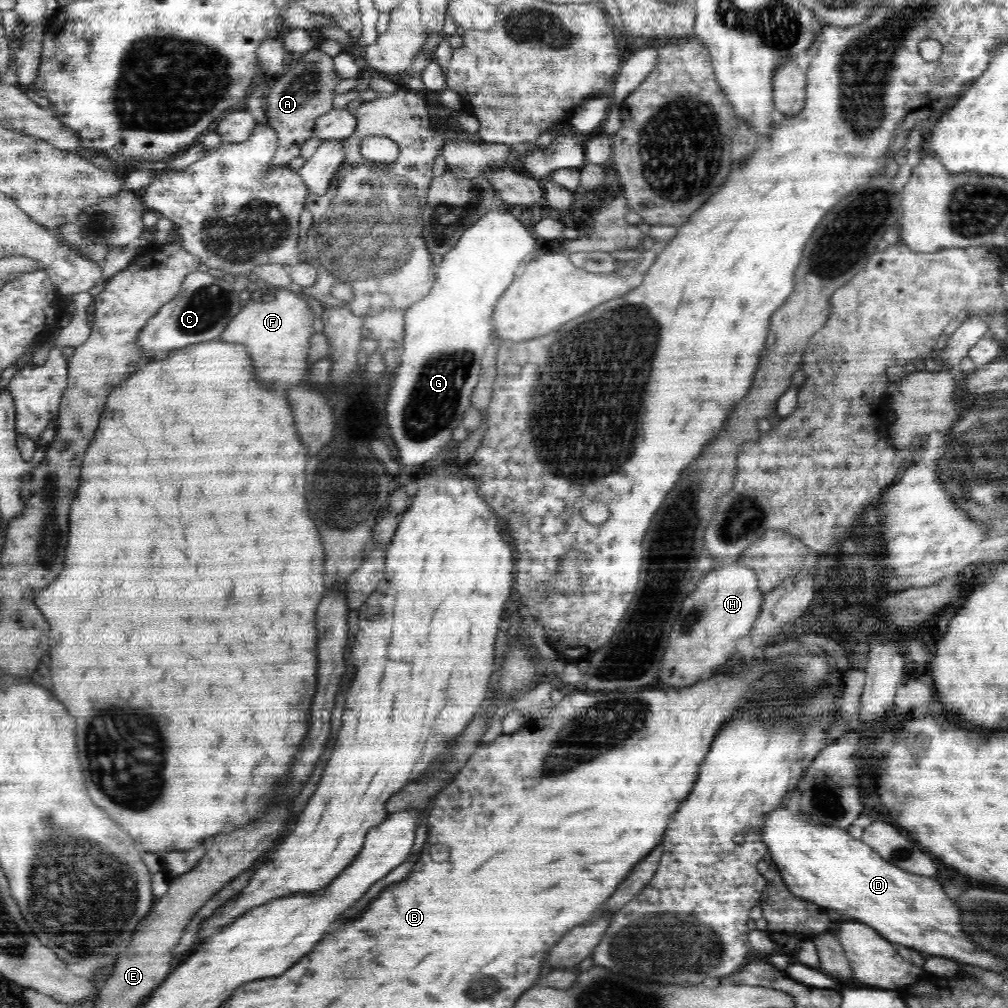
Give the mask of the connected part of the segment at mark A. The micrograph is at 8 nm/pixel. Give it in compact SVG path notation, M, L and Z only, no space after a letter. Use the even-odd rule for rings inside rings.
M318 46L310 52L299 54L294 61L288 64L288 72L274 82L271 88L265 93L267 122L277 132L278 149L271 158L271 168L278 168L290 162L296 156L301 156L302 145L313 137L313 126L318 116L331 112L334 108L334 88L342 79L334 71L334 58L322 52Z

